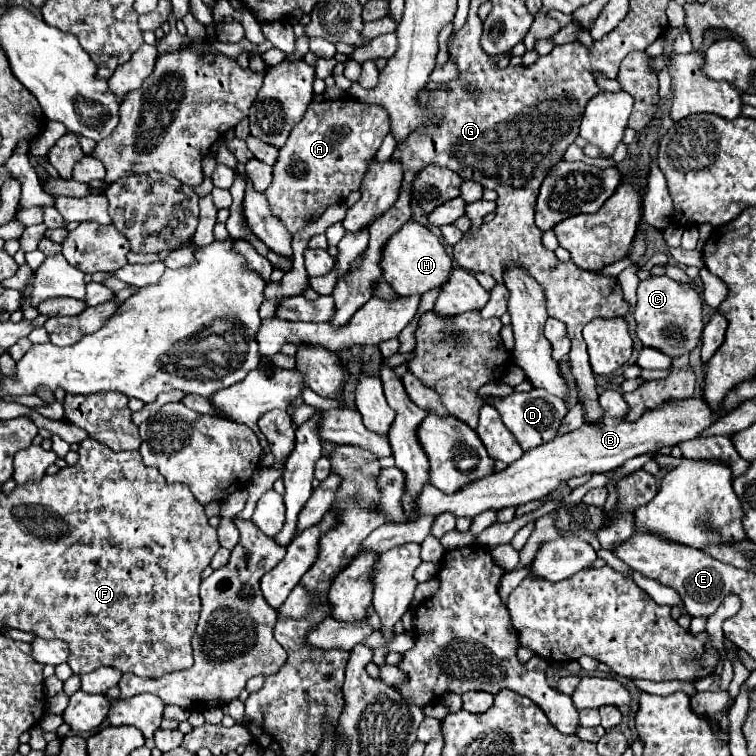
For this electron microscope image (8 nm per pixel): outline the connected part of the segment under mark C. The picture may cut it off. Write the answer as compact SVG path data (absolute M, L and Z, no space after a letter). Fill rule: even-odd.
M667 275L649 277L645 281L639 281L637 309L635 309L637 337L641 339L645 347L655 347L667 353L669 357L677 357L687 351L693 351L705 327L701 319L701 305L703 301L691 285L677 283L669 279Z

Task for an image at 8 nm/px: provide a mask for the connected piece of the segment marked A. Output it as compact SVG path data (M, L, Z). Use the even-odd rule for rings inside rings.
M347 95L333 101L313 101L301 123L293 127L287 143L279 149L273 181L263 191L271 215L295 235L321 217L329 205L343 203L351 191L359 189L367 163L375 157L389 127L391 119L381 105L363 103Z

